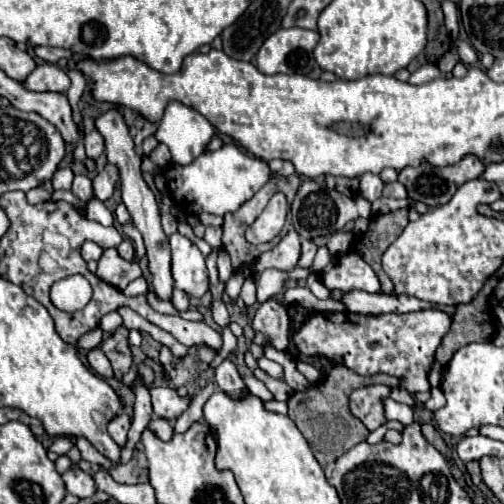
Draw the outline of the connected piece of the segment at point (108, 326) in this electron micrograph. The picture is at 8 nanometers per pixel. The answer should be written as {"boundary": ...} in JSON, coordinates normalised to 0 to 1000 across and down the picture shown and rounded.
{"boundary":[[[232,617],[212,621],[212,625],[200,633],[200,641],[196,641],[196,649],[200,649],[204,657],[228,657],[236,645],[244,645],[244,637],[240,637],[240,629],[236,629]]]}

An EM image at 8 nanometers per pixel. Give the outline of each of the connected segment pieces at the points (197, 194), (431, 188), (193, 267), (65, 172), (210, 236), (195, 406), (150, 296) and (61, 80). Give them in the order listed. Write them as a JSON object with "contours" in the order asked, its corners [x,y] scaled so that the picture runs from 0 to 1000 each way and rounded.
{"contours":[[[[442,284],[431,300],[403,300],[375,327],[339,323],[323,343],[347,411],[367,427],[395,427],[403,419],[419,427],[446,427],[470,419],[538,351],[538,335],[526,319],[478,300],[462,284]]],[[[919,312],[907,327],[891,331],[804,331],[792,339],[792,363],[804,367],[812,395],[835,399],[847,411],[871,411],[891,403],[899,383],[927,359],[958,347],[958,323],[946,312]]],[[[343,462],[335,470],[335,478],[339,478],[339,542],[343,542],[347,569],[351,573],[363,573],[379,589],[403,589],[407,577],[415,573],[415,550],[411,550],[407,510],[387,490],[387,482],[379,482],[371,470],[363,470],[355,462]]],[[[121,331],[109,339],[101,355],[107,377],[139,377],[147,355],[147,343],[137,331]]],[[[413,448],[407,454],[405,476],[421,492],[438,492],[440,488],[440,454],[438,450]]],[[[411,756],[411,768],[399,772],[399,776],[379,792],[375,808],[347,831],[343,851],[347,851],[351,859],[367,859],[371,847],[379,847],[387,835],[399,835],[399,831],[403,831],[403,827],[399,827],[403,800],[415,792],[415,784],[419,784],[423,776],[427,776],[427,760],[423,760],[423,756]]],[[[292,577],[292,597],[296,597],[296,605],[300,605],[300,609],[304,609],[312,621],[335,621],[335,625],[351,621],[351,617],[343,613],[343,605],[339,605],[335,597],[315,593],[315,589],[308,585],[308,577]]],[[[85,125],[77,129],[58,153],[54,161],[46,161],[50,177],[58,181],[113,181],[113,185],[129,185],[141,169],[133,145],[105,129],[105,125]]]]}

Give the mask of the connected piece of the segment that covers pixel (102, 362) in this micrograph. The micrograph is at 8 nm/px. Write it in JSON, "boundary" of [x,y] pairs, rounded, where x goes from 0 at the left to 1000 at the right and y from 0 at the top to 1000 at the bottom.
{"boundary":[[[181,692],[181,696],[173,700],[173,716],[177,716],[177,724],[181,724],[200,748],[224,748],[220,720],[216,720],[216,712],[208,708],[208,700],[200,700],[196,692]]]}

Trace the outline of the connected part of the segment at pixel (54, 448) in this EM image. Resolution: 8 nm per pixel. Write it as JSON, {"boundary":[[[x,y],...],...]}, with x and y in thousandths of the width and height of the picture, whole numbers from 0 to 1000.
{"boundary":[[[115,867],[97,887],[95,895],[113,899],[115,903],[131,901],[145,887],[145,877],[135,867]]]}

